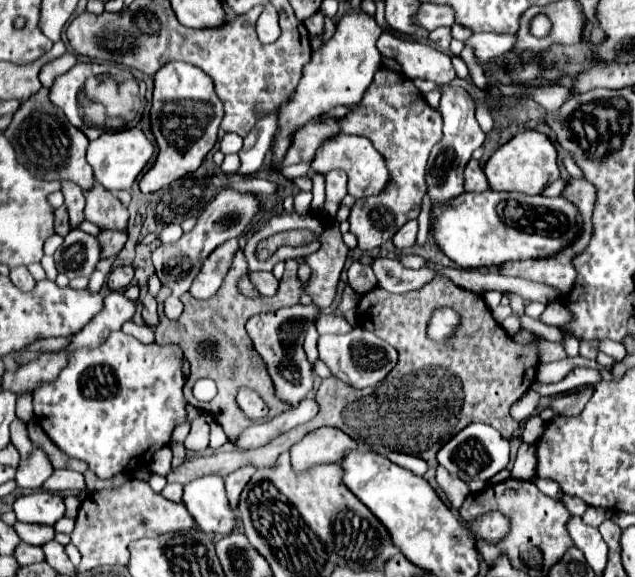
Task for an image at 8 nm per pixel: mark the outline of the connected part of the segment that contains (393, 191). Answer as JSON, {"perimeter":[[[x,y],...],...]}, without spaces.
{"perimeter":[[[381,67],[361,103],[351,107],[351,113],[341,119],[341,129],[347,135],[367,137],[387,161],[391,173],[391,185],[385,193],[369,199],[359,199],[349,215],[351,233],[357,237],[357,247],[369,253],[389,241],[401,225],[409,219],[417,219],[421,213],[421,201],[425,195],[425,165],[427,157],[443,137],[443,119],[437,109],[431,109],[421,91],[403,73]]]}

